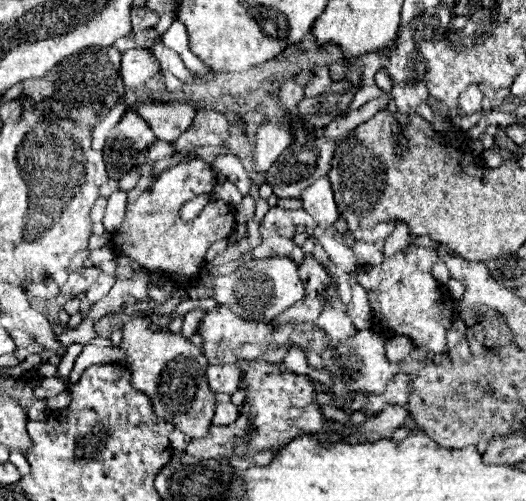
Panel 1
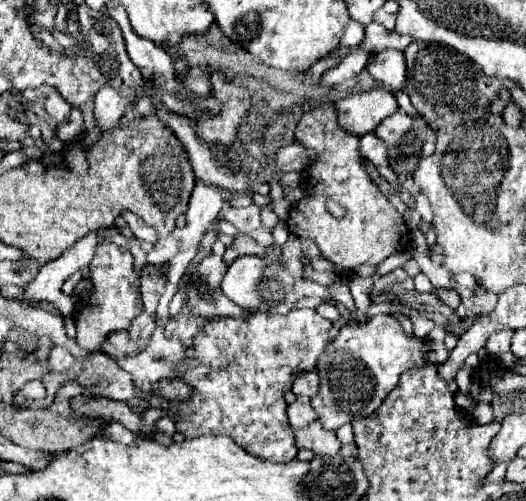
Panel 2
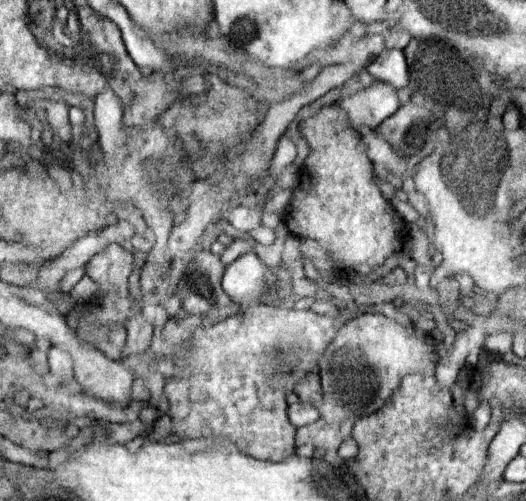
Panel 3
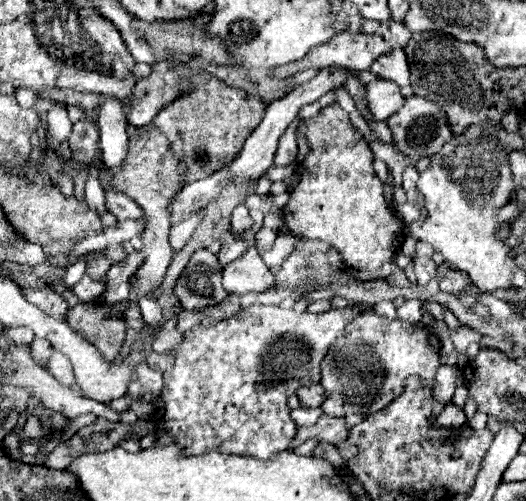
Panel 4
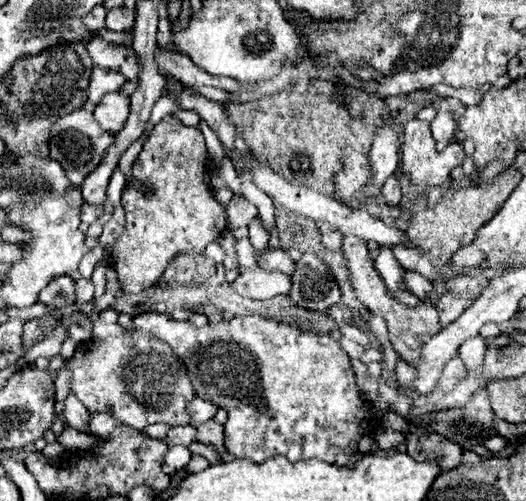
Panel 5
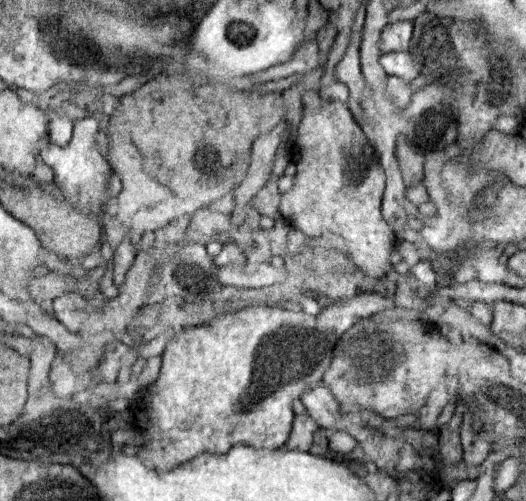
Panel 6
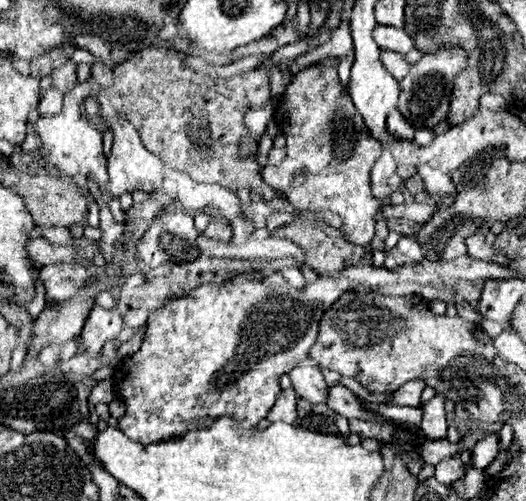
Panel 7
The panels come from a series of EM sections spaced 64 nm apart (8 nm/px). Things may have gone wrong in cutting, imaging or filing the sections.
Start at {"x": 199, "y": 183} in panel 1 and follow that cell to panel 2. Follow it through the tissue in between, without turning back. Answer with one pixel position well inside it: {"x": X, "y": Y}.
{"x": 353, "y": 223}

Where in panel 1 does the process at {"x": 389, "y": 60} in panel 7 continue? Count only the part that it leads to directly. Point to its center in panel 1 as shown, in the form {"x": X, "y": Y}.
{"x": 168, "y": 122}

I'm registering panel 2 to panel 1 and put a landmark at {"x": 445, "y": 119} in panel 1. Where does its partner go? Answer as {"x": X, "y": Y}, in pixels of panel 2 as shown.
{"x": 80, "y": 119}

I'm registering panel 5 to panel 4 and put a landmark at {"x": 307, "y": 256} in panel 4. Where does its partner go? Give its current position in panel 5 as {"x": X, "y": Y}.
{"x": 202, "y": 268}

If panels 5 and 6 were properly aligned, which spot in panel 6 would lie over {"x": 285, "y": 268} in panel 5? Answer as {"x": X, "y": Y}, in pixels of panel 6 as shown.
{"x": 224, "y": 260}

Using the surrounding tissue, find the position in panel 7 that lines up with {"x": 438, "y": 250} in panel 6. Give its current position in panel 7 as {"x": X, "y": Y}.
{"x": 426, "y": 226}

